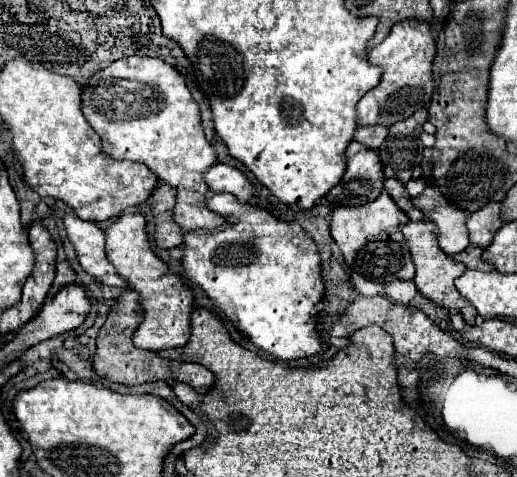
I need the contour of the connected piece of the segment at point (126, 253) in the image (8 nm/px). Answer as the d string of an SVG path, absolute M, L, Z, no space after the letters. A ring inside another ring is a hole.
M135 211L121 213L111 227L105 231L105 255L115 271L127 281L127 285L141 295L139 305L143 309L143 321L139 323L133 343L139 349L161 351L171 347L181 347L189 339L189 313L193 305L193 293L183 285L179 275L171 273L167 265L151 251L147 233L145 233L145 217Z

